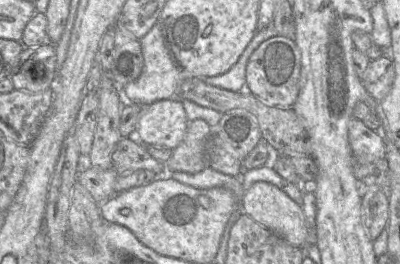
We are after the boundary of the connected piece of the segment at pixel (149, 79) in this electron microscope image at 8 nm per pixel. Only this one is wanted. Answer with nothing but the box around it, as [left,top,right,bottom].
[123,22,182,106]

